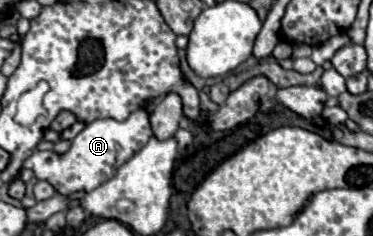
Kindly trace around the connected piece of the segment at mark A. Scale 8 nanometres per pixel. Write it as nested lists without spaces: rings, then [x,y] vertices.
[[[140,108],[140,110],[134,110],[122,122],[104,118],[104,120],[94,120],[94,122],[86,124],[84,130],[72,140],[72,146],[68,148],[68,152],[56,154],[52,150],[46,150],[46,152],[36,150],[24,162],[24,168],[30,168],[36,176],[36,180],[46,180],[48,184],[52,184],[54,190],[62,196],[86,192],[86,190],[100,186],[108,178],[112,178],[116,174],[116,170],[128,158],[132,158],[132,154],[136,154],[136,150],[140,150],[144,146],[144,142],[150,140],[150,136],[152,136],[152,130],[150,130],[150,122],[148,122],[148,112]]]

